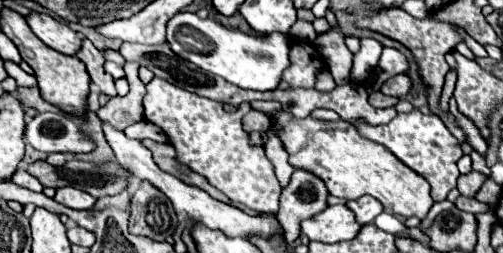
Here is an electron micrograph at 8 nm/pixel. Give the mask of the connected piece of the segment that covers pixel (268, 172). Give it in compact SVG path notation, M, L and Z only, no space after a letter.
M158 78L146 84L144 118L162 128L162 132L168 136L170 144L176 150L176 162L188 166L190 170L196 170L232 202L244 204L246 208L256 212L276 214L280 204L280 182L264 154L264 148L254 146L250 142L250 134L242 128L242 118L250 110L250 104L240 104L236 106L236 110L228 112L218 100L200 98L198 94L192 94Z

